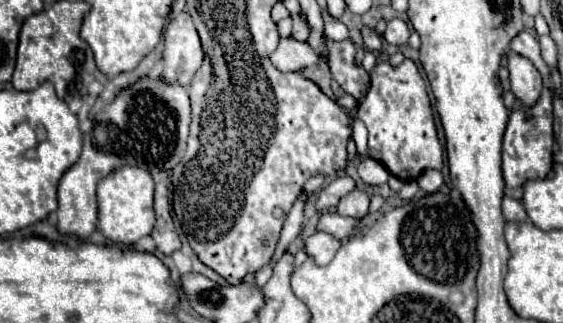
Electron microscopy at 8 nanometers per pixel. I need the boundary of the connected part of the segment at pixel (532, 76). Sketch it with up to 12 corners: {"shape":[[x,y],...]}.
{"shape":[[508,55],[512,93],[522,107],[534,107],[542,93],[538,69]]}

